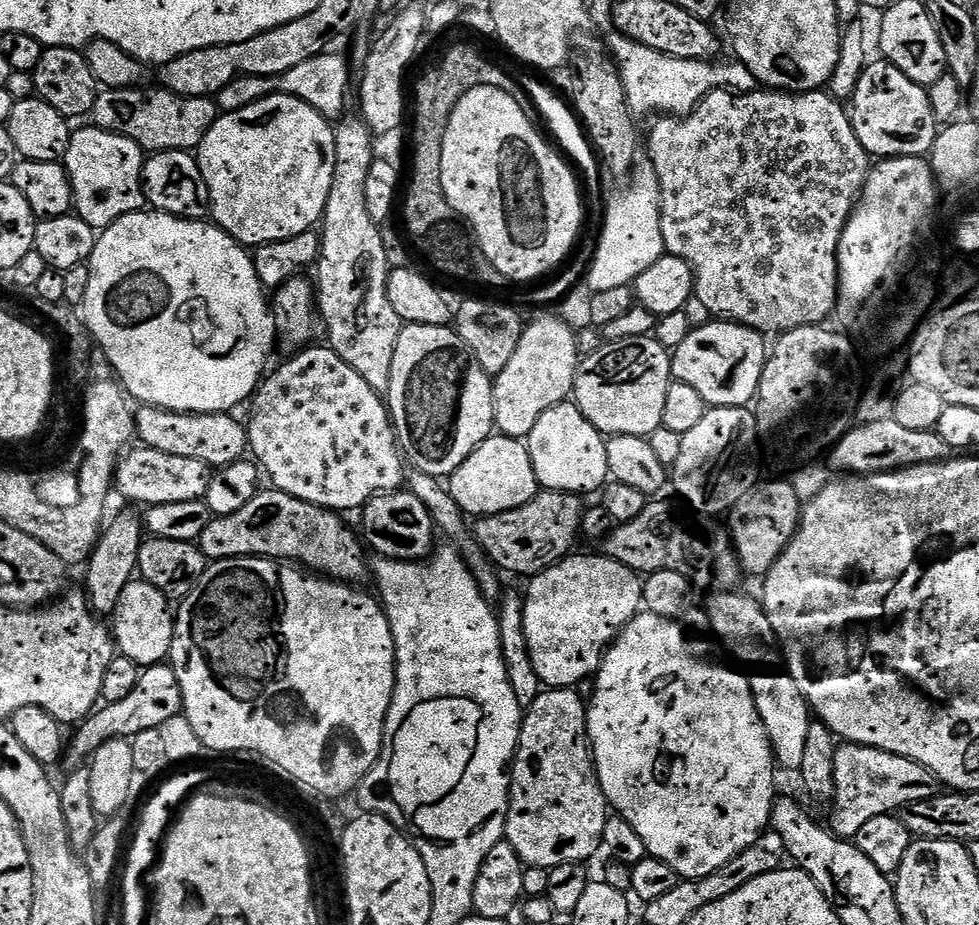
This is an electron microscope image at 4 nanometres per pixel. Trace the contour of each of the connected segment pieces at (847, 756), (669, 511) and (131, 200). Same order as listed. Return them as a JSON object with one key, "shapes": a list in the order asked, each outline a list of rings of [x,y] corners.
{"shapes":[[[[844,742],[834,754],[832,787],[831,831],[840,838],[855,838],[858,830],[862,830],[870,818],[899,813],[912,804],[926,802],[931,796],[937,795],[938,781],[930,770],[910,758],[902,758],[898,754],[890,754],[865,744]]],[[[664,498],[648,503],[638,518],[616,524],[602,541],[603,555],[630,566],[638,574],[674,570],[689,580],[693,589],[709,588],[712,594],[733,591],[739,585],[736,583],[742,577],[742,569],[727,527],[719,519],[660,499]]],[[[95,126],[88,128],[76,128],[70,138],[70,146],[66,150],[63,158],[64,169],[70,174],[70,182],[74,190],[75,215],[80,216],[89,224],[90,227],[97,230],[103,230],[111,226],[118,218],[122,218],[131,212],[141,211],[145,207],[144,199],[144,162],[146,153],[144,149],[125,136],[119,136],[113,132],[107,132]]]]}

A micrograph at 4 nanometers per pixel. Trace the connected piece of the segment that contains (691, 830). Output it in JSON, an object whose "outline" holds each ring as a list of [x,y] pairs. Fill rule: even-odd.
{"outline":[[[641,610],[608,645],[604,661],[600,664],[594,677],[593,698],[586,704],[588,742],[592,749],[592,763],[596,766],[596,777],[602,786],[611,811],[615,815],[621,816],[626,822],[630,822],[630,826],[634,826],[634,830],[637,832],[638,838],[642,838],[649,856],[666,862],[666,866],[670,866],[670,870],[674,870],[685,881],[706,878],[722,866],[726,866],[726,862],[730,862],[730,858],[742,854],[742,850],[753,847],[759,841],[756,839],[763,834],[764,828],[766,832],[769,827],[772,805],[778,799],[778,791],[776,792],[778,765],[776,757],[772,755],[772,743],[768,741],[766,726],[762,722],[762,718],[758,714],[758,706],[754,702],[749,677],[743,671],[733,667],[731,663],[723,664],[715,647],[717,648],[717,645],[711,639],[693,638],[686,631],[683,623],[670,618],[662,618],[647,610]]]}

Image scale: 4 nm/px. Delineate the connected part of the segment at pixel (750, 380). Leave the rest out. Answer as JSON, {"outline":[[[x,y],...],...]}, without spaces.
{"outline":[[[717,319],[693,327],[692,333],[672,352],[672,378],[677,384],[691,386],[702,394],[705,405],[713,408],[748,408],[755,401],[756,391],[760,389],[760,379],[769,349],[764,348],[765,337],[744,324],[734,324],[730,320]]]}

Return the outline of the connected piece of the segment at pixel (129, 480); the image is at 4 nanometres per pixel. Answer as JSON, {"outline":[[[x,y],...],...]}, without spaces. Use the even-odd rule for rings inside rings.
{"outline":[[[136,446],[125,451],[120,462],[114,468],[115,491],[120,491],[126,499],[136,504],[151,506],[166,502],[194,502],[207,497],[213,469],[206,462],[198,462],[198,458],[182,458],[174,452]]]}

